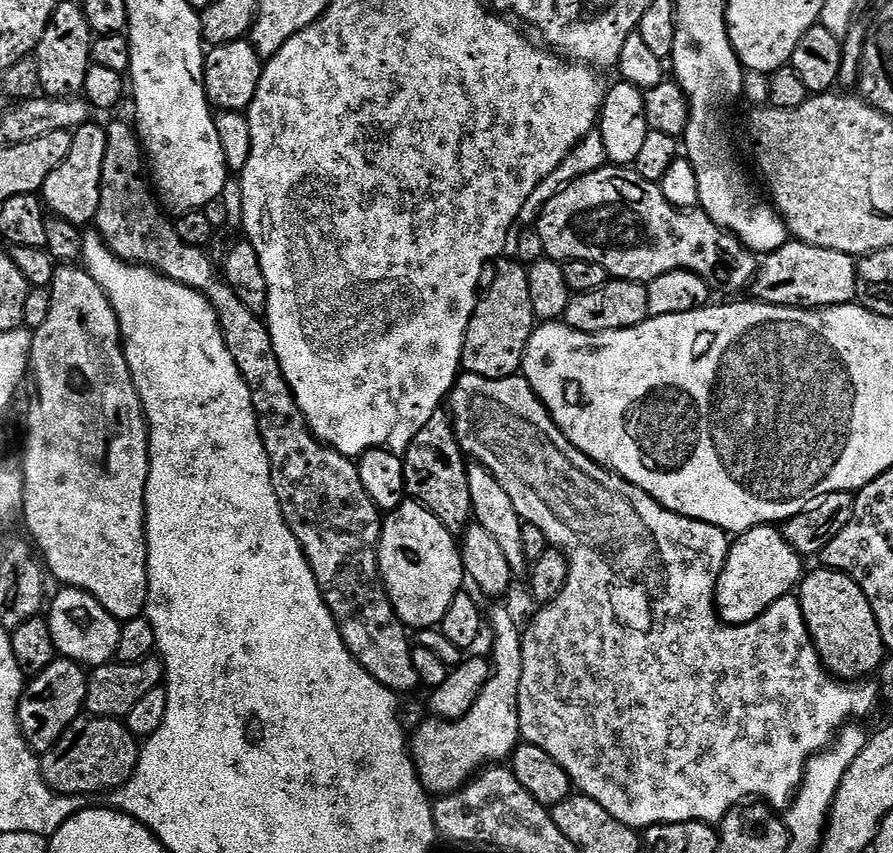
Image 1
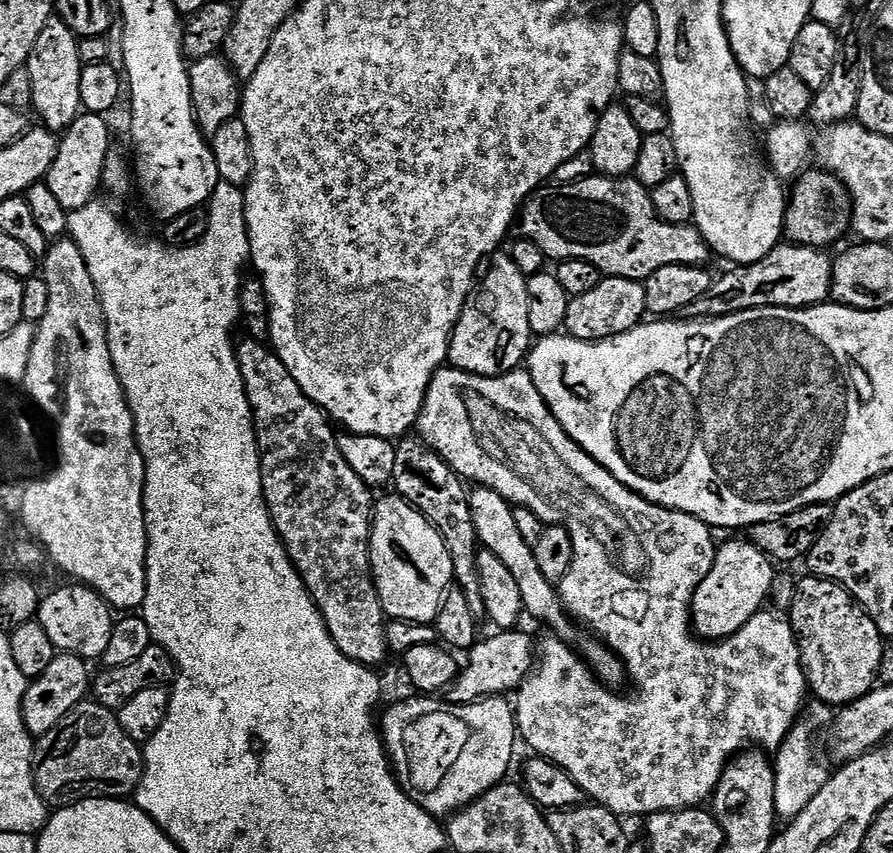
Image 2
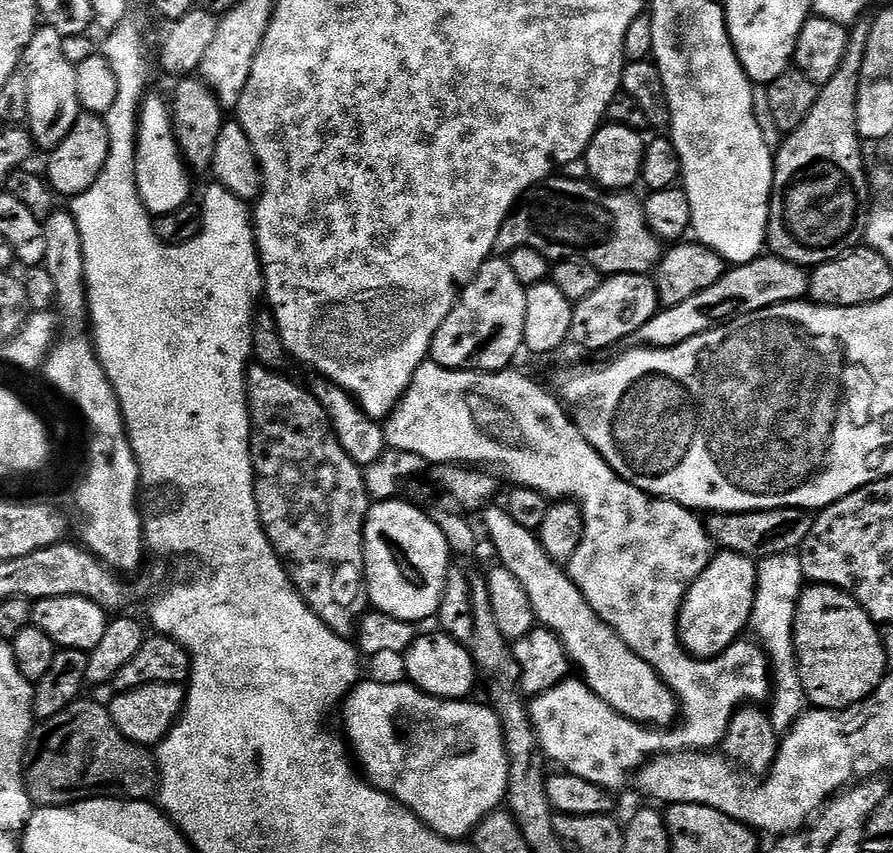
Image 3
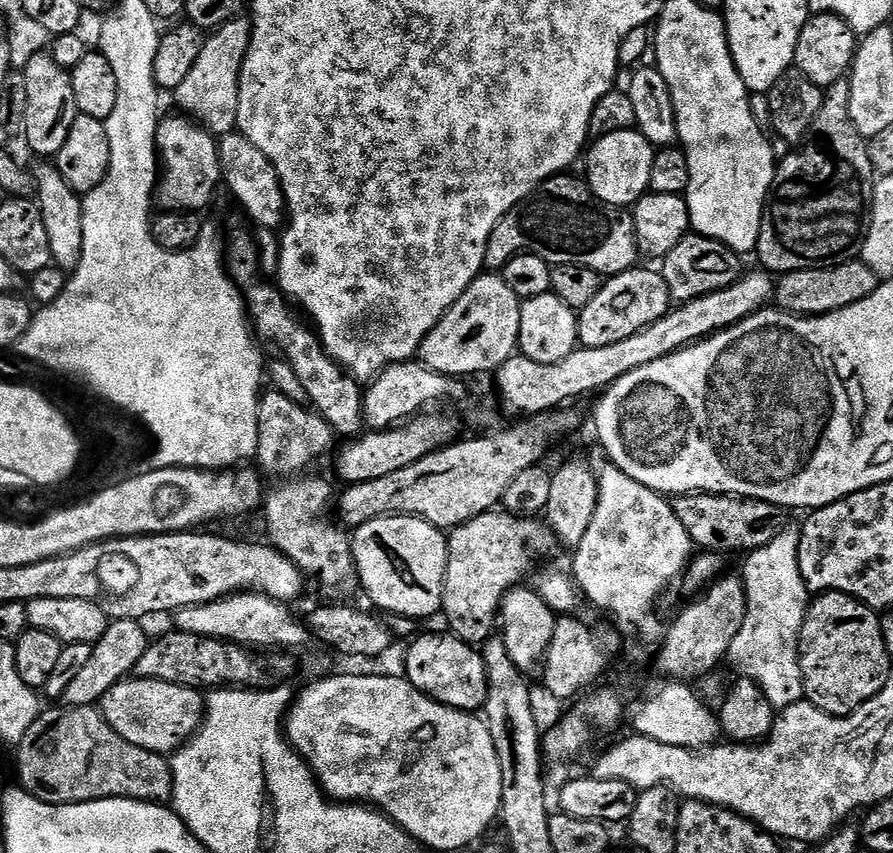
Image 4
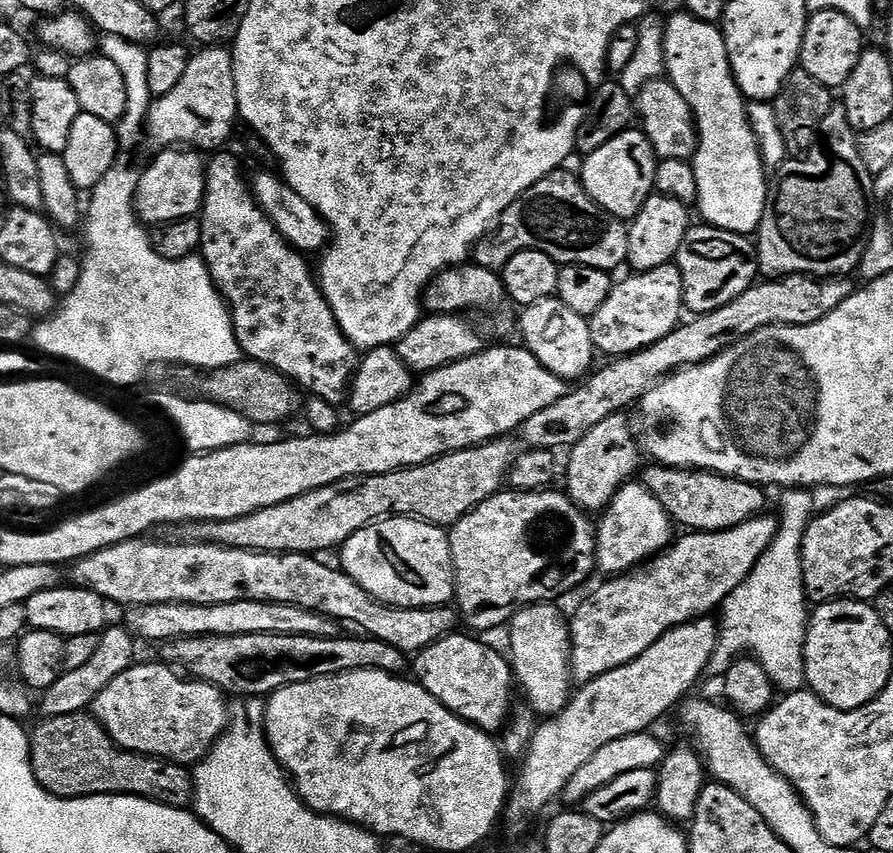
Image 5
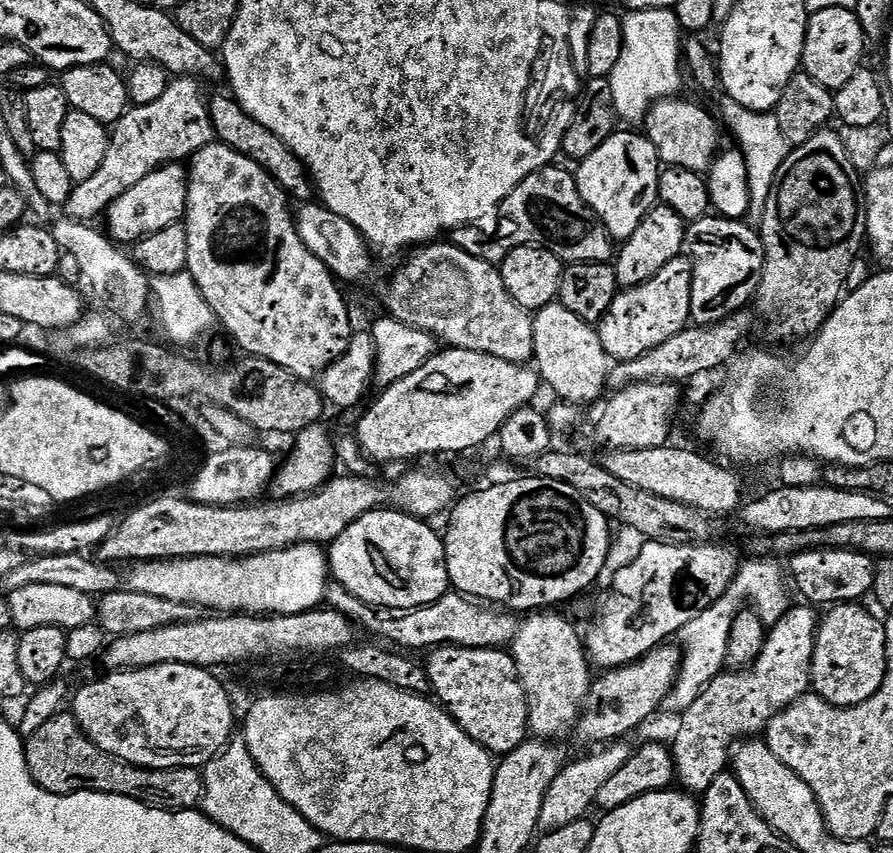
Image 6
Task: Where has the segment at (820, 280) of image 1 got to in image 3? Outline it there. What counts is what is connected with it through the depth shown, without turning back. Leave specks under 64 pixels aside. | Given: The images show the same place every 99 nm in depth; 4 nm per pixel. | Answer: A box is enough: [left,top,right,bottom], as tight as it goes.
[630,254,809,348]

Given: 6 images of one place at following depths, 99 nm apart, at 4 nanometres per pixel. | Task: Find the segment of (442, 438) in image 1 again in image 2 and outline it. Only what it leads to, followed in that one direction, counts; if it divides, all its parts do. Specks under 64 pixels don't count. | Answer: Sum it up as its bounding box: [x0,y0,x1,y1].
[392,438,486,622]

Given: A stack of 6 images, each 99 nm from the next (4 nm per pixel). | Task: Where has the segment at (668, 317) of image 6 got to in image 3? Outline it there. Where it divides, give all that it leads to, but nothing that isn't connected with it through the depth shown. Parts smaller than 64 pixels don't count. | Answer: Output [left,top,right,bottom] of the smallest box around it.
[571,272,656,352]

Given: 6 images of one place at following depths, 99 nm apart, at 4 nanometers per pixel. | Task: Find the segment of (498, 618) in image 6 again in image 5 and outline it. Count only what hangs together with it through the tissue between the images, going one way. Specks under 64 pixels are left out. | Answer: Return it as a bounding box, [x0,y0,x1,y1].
[71,538,458,654]

